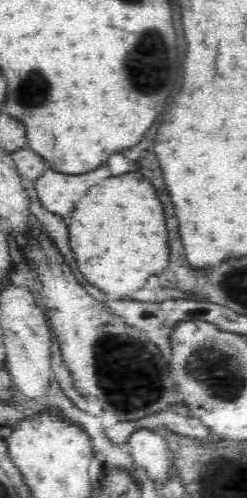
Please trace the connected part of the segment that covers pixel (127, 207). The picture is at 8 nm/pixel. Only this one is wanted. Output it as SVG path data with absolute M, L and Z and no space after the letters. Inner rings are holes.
M139 173L109 177L105 179L105 183L91 187L89 193L81 199L81 203L77 203L75 211L71 213L71 223L68 219L67 224L71 249L81 273L87 277L91 285L103 289L109 299L121 299L131 295L145 285L149 275L163 271L169 263L169 241L167 241L163 207L151 183L143 179Z

